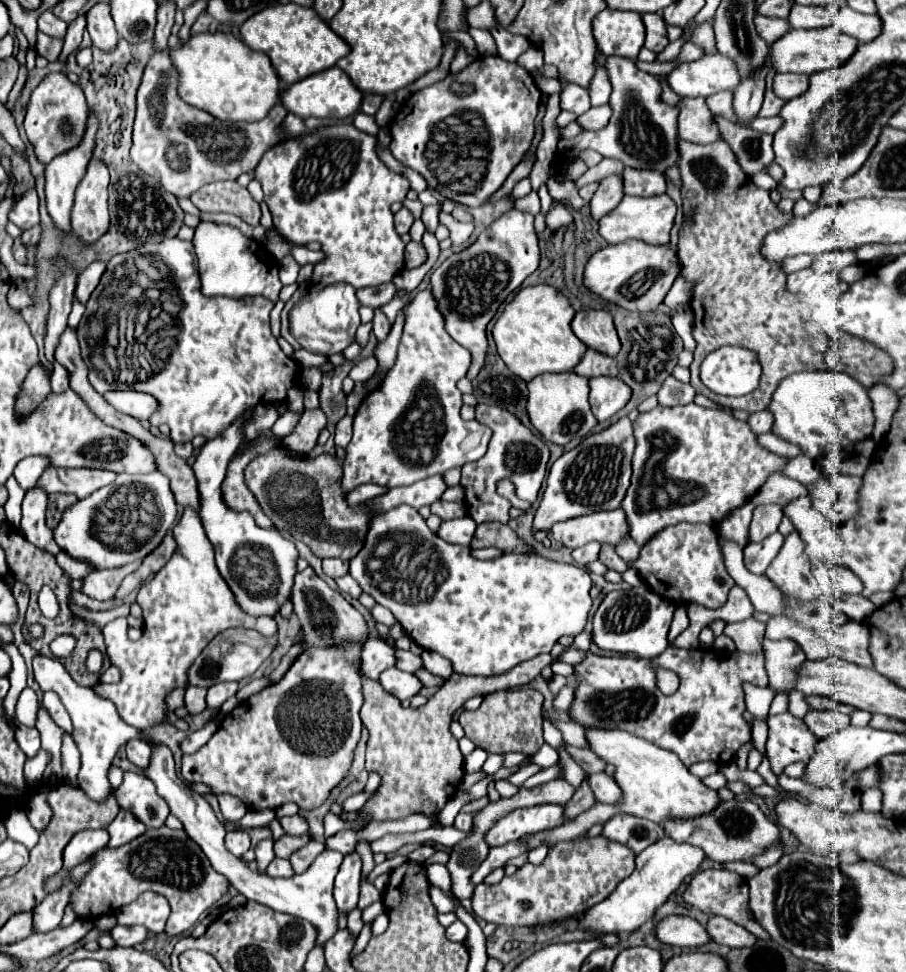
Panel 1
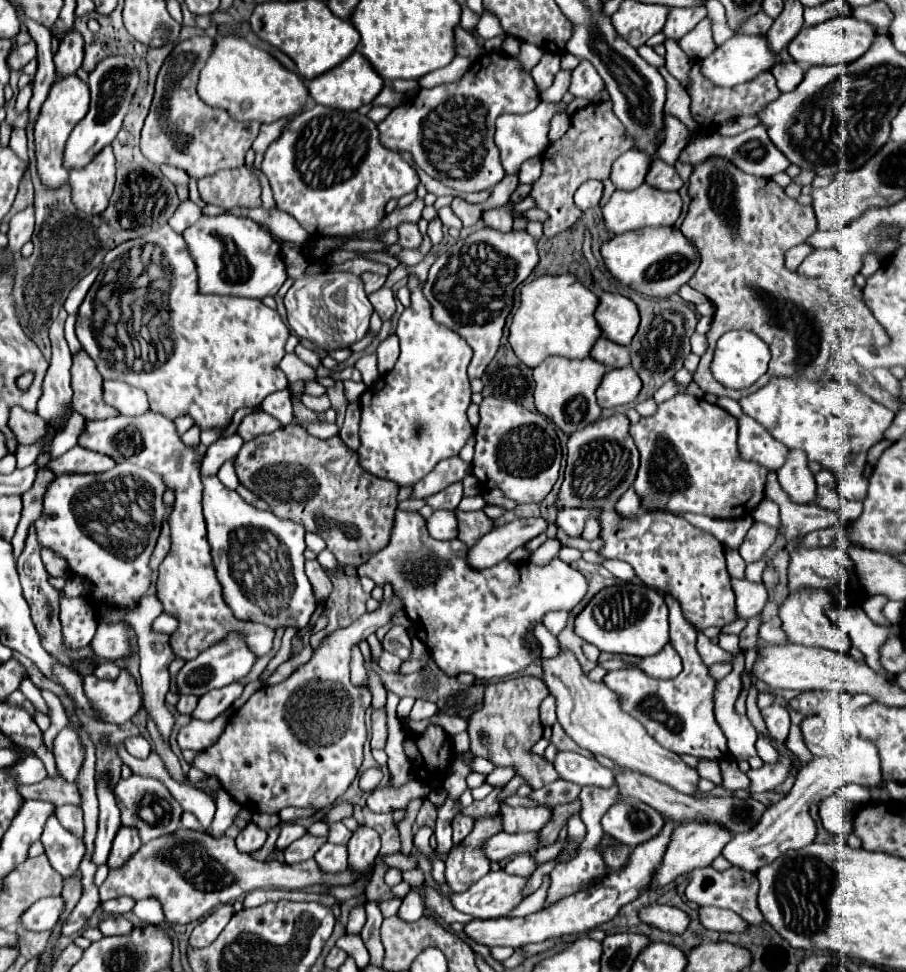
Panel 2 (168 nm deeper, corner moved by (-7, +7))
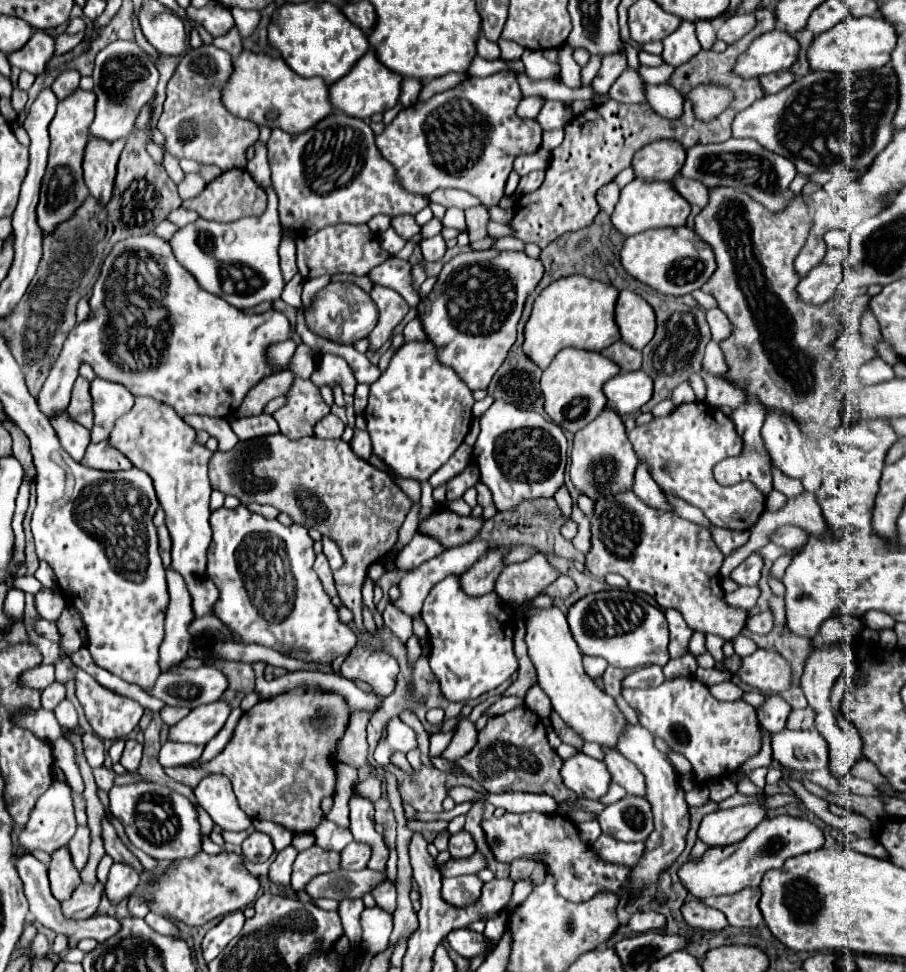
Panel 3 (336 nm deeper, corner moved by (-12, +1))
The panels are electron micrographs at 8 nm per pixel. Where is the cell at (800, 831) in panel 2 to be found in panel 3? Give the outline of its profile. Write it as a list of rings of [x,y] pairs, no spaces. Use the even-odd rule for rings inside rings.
[[[776,816],[764,820],[744,840],[720,848],[712,846],[698,860],[688,860],[686,864],[680,866],[678,878],[682,886],[698,900],[706,900],[710,896],[736,894],[748,886],[760,886],[764,872],[780,868],[784,860],[798,854],[806,854],[822,846],[824,846],[822,830],[808,828],[808,820],[792,816]]]

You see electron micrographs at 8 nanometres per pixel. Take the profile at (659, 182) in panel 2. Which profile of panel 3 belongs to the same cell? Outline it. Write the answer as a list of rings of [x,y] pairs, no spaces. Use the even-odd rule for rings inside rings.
[[[678,176],[674,180],[674,188],[690,202],[696,204],[700,208],[704,208],[708,204],[708,188],[704,184],[700,184],[698,180],[690,180],[690,178],[682,178]]]

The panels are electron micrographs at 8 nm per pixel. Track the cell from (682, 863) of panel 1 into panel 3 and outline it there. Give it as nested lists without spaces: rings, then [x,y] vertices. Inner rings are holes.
[[[758,796],[756,802],[736,806],[732,810],[716,810],[704,816],[698,836],[708,846],[726,846],[746,838],[762,820],[766,820],[766,796]]]

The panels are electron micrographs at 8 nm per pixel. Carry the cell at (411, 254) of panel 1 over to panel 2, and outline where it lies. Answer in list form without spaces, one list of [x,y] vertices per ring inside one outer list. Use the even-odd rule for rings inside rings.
[[[399,224],[399,244],[403,248],[419,248],[423,242],[421,232],[417,230],[417,224]]]

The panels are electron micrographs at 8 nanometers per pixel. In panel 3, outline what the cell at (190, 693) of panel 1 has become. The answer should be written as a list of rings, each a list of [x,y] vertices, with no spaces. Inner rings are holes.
[[[165,706],[160,711],[160,716],[165,724],[173,726],[178,723],[182,718],[186,717],[190,713],[190,709],[186,707],[173,707]]]

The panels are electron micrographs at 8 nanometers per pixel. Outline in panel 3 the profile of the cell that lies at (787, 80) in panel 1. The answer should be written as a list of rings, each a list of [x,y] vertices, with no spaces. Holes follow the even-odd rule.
[[[790,70],[786,72],[778,72],[778,74],[766,74],[766,76],[760,76],[760,86],[764,90],[764,94],[776,94],[780,92],[782,88],[786,88],[788,84],[794,82],[794,74]]]

